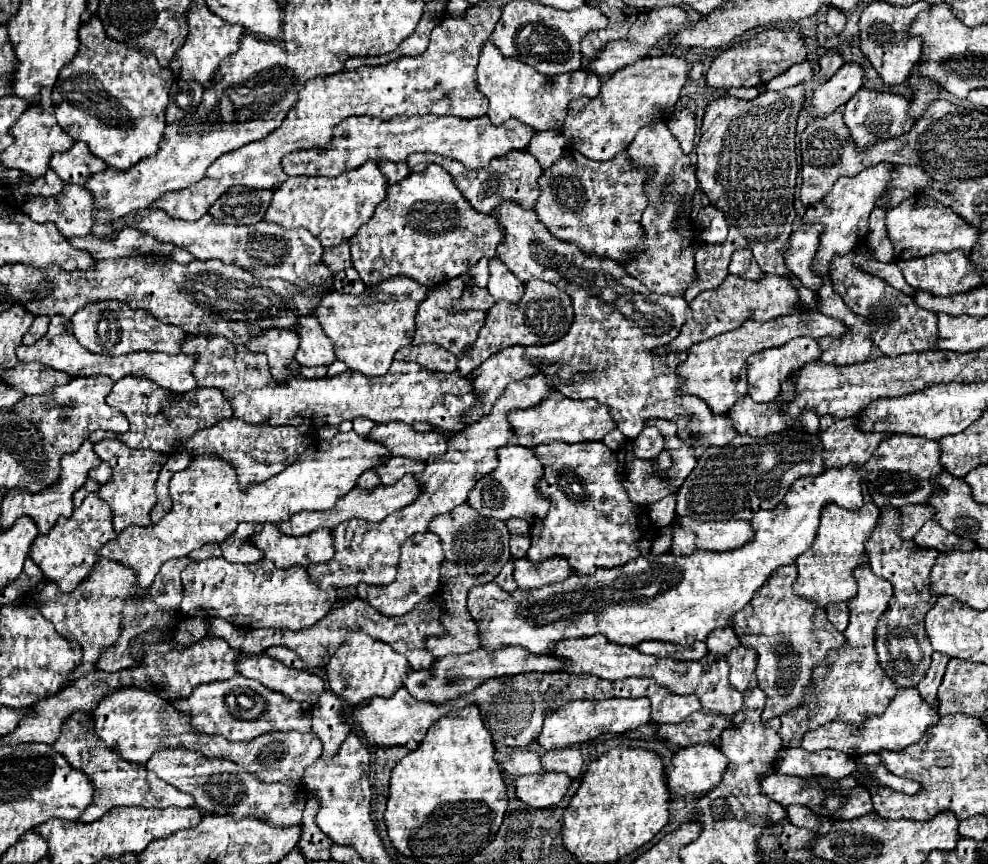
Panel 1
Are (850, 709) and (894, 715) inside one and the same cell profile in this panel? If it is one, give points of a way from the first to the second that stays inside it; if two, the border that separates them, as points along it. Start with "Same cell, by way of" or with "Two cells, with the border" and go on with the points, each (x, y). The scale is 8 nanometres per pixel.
Two cells, with the border (835, 721), (854, 724), (855, 726), (863, 725), (865, 720), (883, 714), (889, 707), (891, 700), (896, 696)

